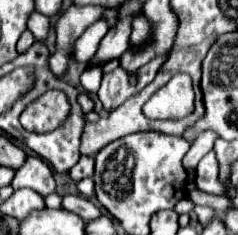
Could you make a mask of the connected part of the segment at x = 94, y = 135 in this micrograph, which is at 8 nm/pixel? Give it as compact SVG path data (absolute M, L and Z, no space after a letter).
M154 78L154 80L150 82L150 86L146 86L142 92L134 94L132 98L128 98L128 100L126 100L120 108L116 108L112 114L108 114L108 120L106 120L106 116L102 116L97 122L86 122L80 137L80 152L86 154L86 156L96 156L96 152L98 152L100 148L104 148L106 144L110 144L110 142L122 138L122 136L128 136L128 134L134 134L134 132L146 132L146 130L156 130L156 132L170 134L170 136L184 136L184 132L186 132L188 128L192 128L192 126L196 124L196 120L200 120L200 118L204 116L204 100L202 100L200 80L192 80L192 82L195 92L195 109L186 120L178 120L178 122L158 122L158 120L148 119L142 114L142 106L150 100L150 96L152 96L156 90L160 90L160 88L166 84L166 80L156 80L156 78Z

